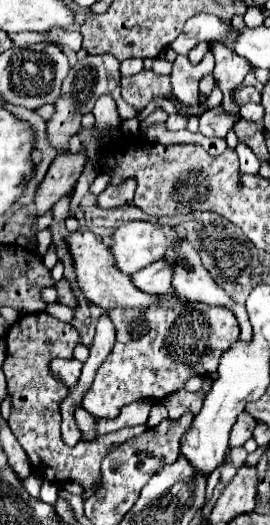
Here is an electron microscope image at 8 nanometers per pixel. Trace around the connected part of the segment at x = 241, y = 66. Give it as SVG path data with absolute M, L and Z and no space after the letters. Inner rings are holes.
M215 42L213 46L211 52L216 56L214 78L220 92L224 95L221 105L227 112L239 114L240 107L234 104L232 92L242 84L244 76L248 74L248 62L242 56L236 56L234 51L220 42Z

